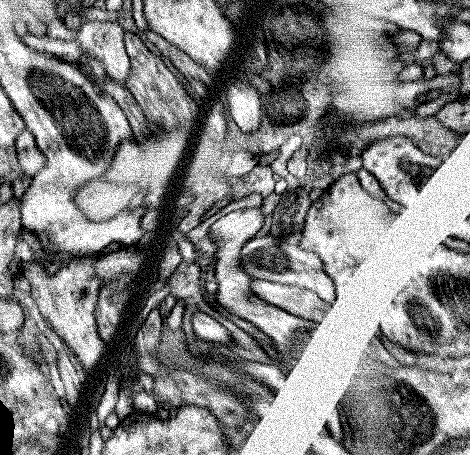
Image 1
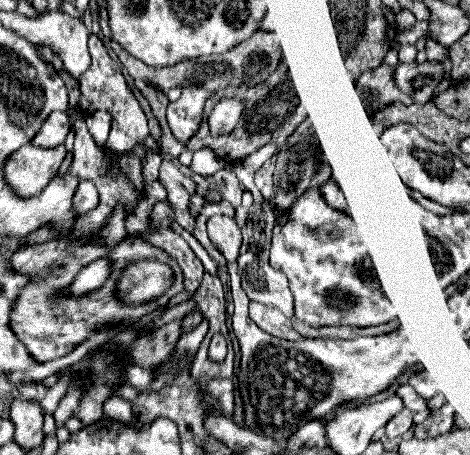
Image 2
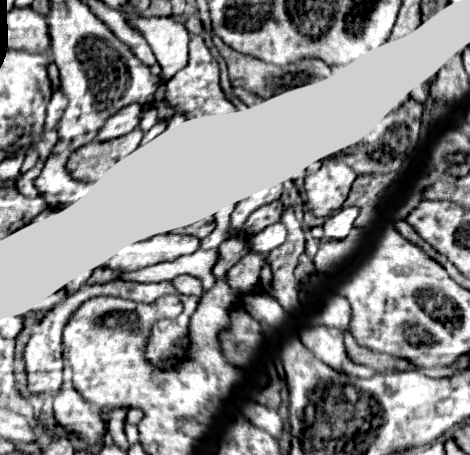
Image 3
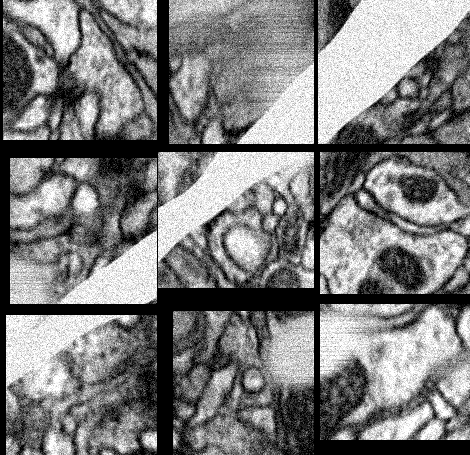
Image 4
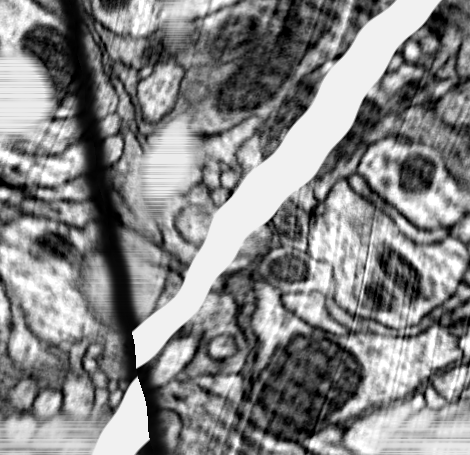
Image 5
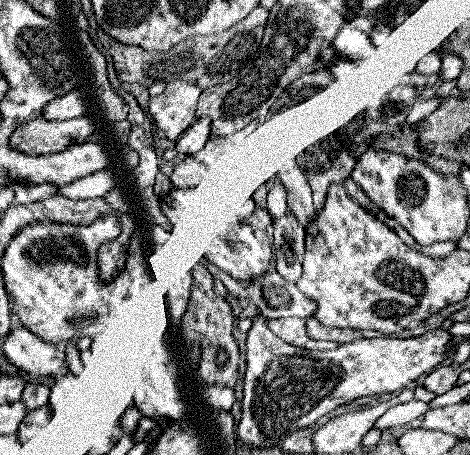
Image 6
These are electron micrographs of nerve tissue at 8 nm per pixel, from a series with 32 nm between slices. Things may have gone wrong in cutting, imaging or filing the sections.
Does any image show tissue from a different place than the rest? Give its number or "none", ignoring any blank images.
none

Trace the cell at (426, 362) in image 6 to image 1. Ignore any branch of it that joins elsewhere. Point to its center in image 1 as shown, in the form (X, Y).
(390, 415)

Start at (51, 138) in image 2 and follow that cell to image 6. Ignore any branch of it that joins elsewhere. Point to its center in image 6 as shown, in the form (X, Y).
(72, 106)

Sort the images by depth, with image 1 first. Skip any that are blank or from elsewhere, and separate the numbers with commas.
1, 2, 4, 5, 3, 6

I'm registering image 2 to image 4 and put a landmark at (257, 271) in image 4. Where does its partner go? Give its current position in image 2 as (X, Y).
(233, 258)

